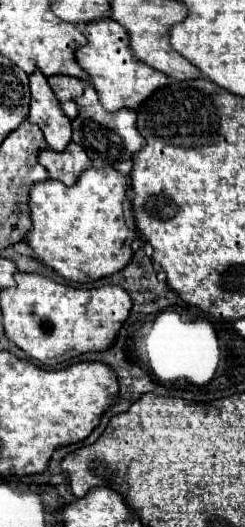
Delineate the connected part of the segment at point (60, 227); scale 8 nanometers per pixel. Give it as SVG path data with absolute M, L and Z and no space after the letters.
M110 165L102 169L94 169L94 167L86 169L72 187L58 183L54 179L44 179L40 183L34 183L28 193L32 227L24 237L24 243L30 245L34 251L34 259L52 267L58 275L70 281L94 281L124 269L132 257L130 245L134 239L137 239L135 220L131 227L132 224L127 224L124 217L123 203L125 200L131 200L126 194L126 189L128 189L128 181Z

